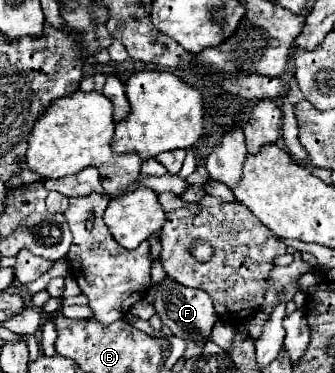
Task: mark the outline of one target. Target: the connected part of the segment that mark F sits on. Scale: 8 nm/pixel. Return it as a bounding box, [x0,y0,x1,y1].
[149,278,217,356]

